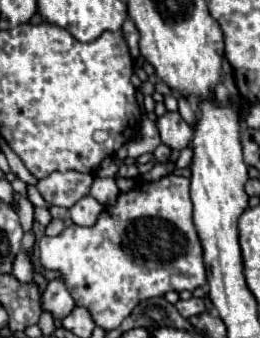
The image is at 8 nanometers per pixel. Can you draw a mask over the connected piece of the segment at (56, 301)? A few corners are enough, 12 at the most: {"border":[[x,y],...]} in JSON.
{"border":[[63,279],[49,281],[43,309],[63,319],[75,307]]}

